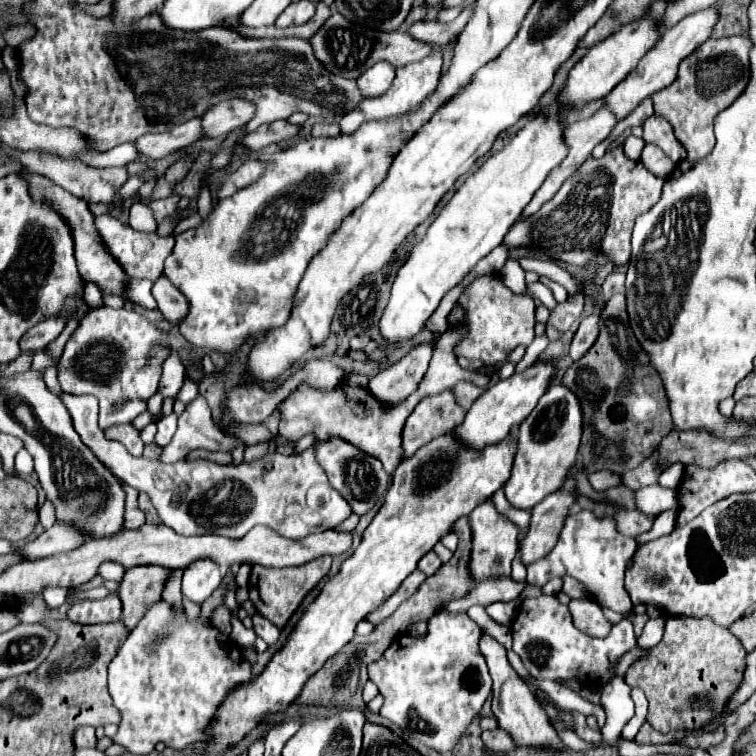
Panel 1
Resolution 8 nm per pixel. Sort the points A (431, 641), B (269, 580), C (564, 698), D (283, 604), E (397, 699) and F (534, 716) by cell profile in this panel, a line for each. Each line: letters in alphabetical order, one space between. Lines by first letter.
A E
B D
C
F

